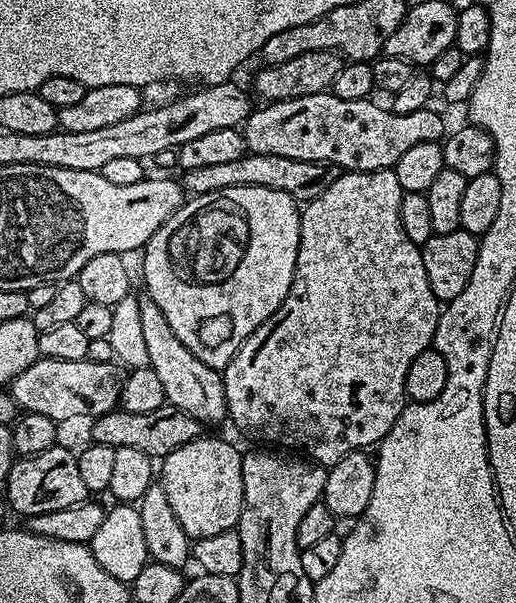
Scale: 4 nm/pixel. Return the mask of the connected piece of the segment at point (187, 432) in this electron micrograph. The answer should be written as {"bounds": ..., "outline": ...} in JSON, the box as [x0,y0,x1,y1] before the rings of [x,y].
{"bounds":[90,403,204,459],"outline":[[[169,403],[156,407],[156,411],[144,411],[135,414],[121,407],[110,413],[93,418],[90,433],[99,445],[107,445],[113,449],[120,447],[136,447],[136,451],[144,451],[152,459],[168,456],[176,447],[184,447],[184,443],[192,443],[203,436],[204,427],[188,411],[180,411],[180,407]]]}

